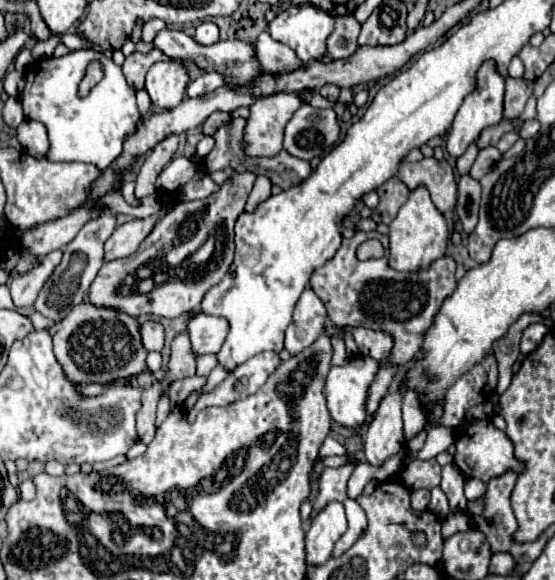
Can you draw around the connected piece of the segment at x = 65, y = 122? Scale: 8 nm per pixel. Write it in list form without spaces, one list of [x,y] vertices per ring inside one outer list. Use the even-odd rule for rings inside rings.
[[[79,49],[65,57],[49,57],[33,63],[25,75],[21,103],[27,119],[41,121],[47,127],[49,153],[45,157],[49,161],[83,161],[93,163],[99,169],[109,167],[121,155],[125,135],[129,135],[141,121],[135,105],[135,91],[127,85],[121,67],[109,57],[89,49]],[[91,61],[99,61],[103,65],[103,79],[85,99],[81,99],[77,97],[77,87]]]

